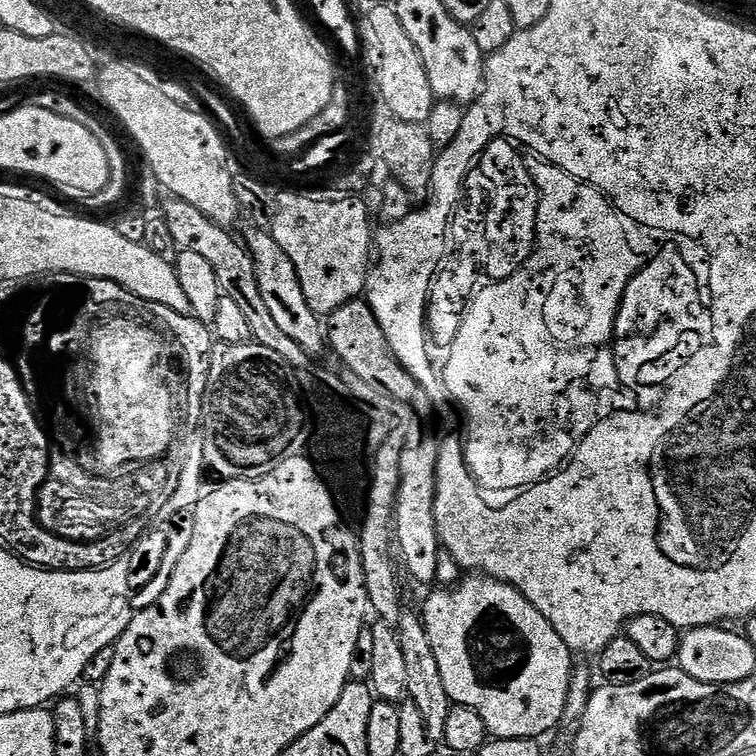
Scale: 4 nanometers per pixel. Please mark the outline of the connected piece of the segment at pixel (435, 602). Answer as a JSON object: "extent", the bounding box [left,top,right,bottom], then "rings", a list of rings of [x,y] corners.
{"extent":[422,574,574,740],"rings":[[[468,574],[459,583],[435,590],[424,604],[422,619],[430,646],[434,646],[434,658],[438,658],[438,670],[442,670],[442,686],[446,686],[449,701],[478,710],[489,733],[498,740],[531,740],[552,732],[566,707],[574,669],[574,653],[558,638],[558,630],[542,618],[538,606],[531,604],[514,585],[492,576]]]}

